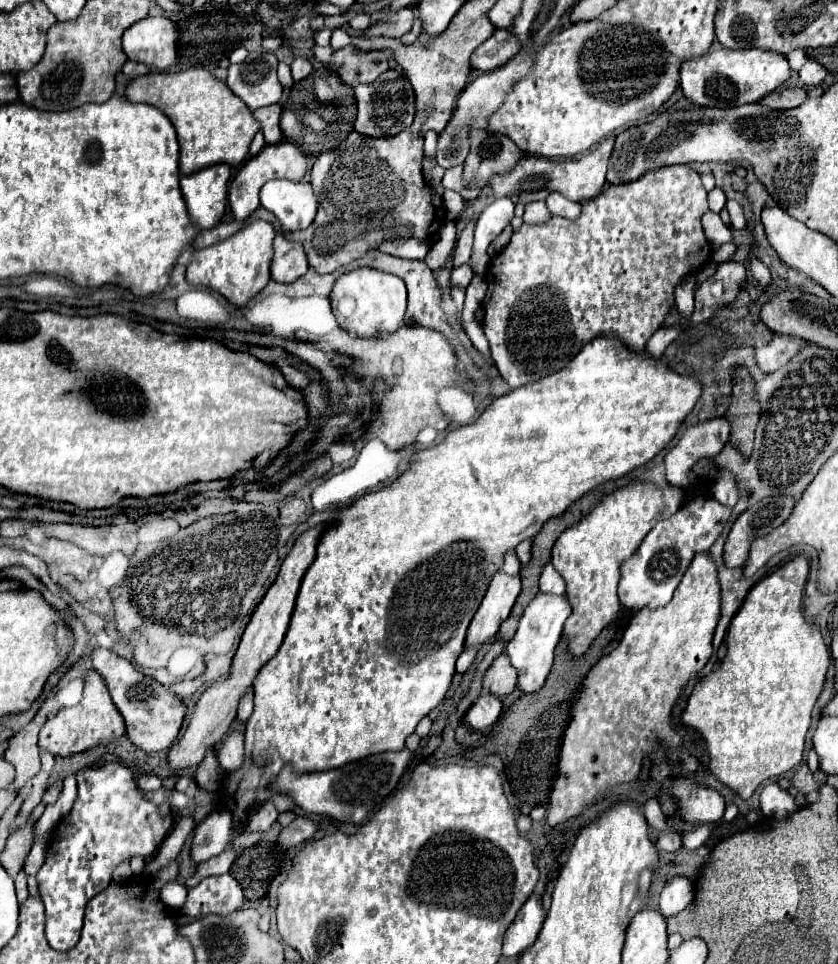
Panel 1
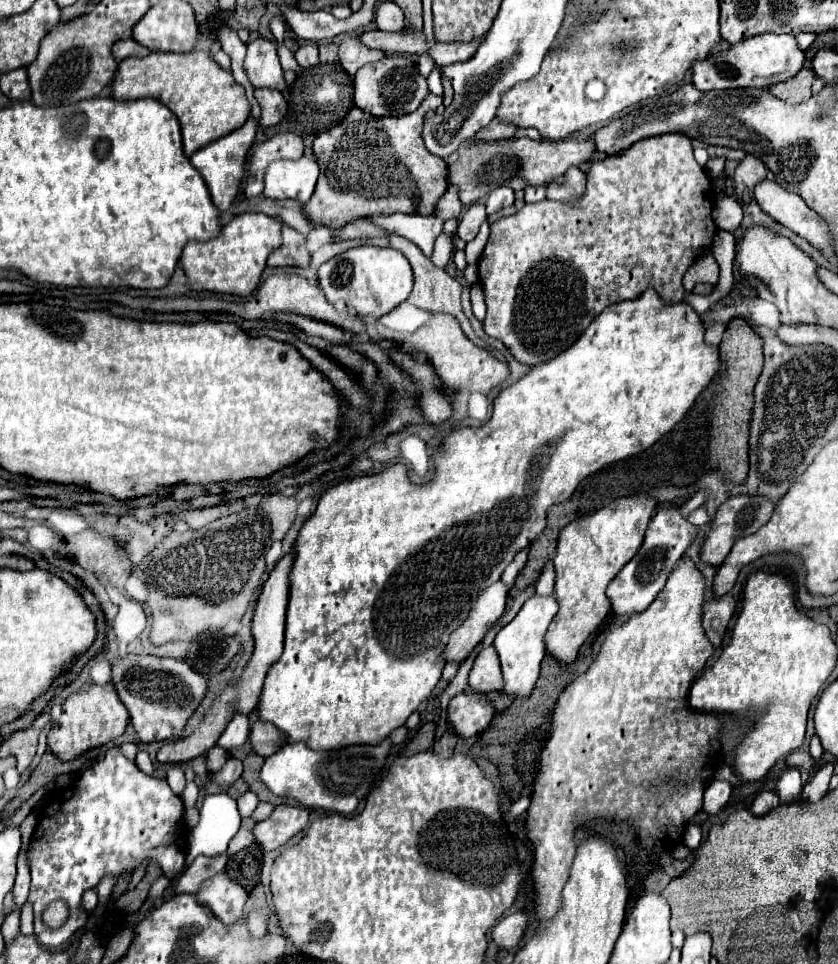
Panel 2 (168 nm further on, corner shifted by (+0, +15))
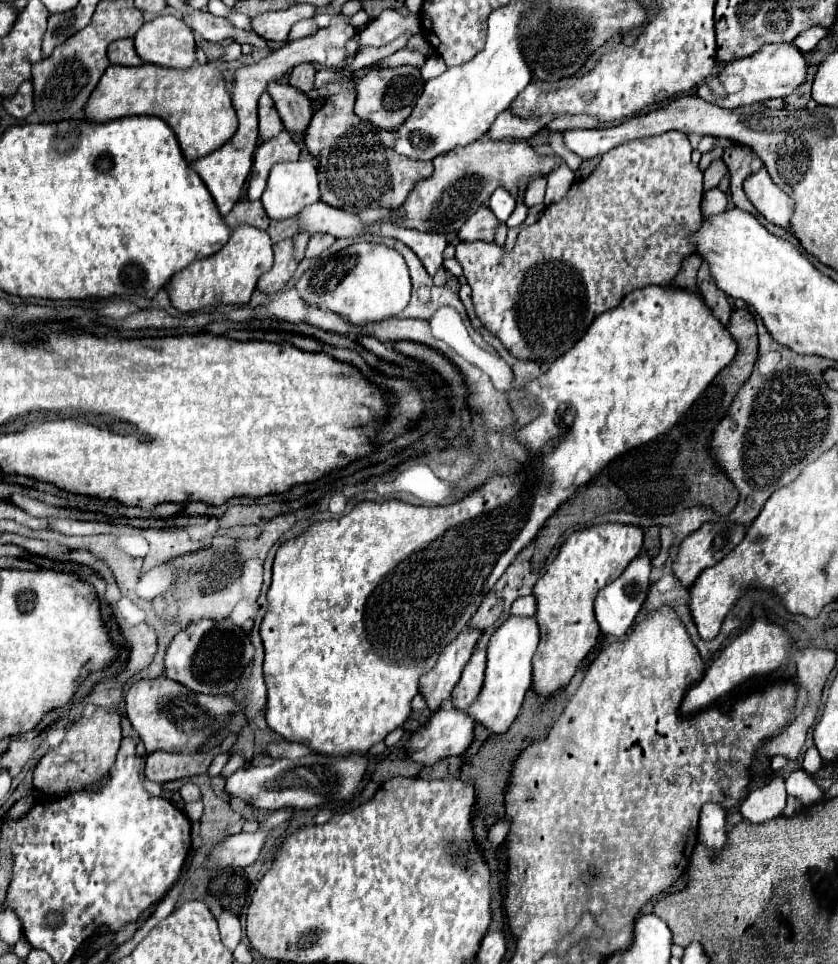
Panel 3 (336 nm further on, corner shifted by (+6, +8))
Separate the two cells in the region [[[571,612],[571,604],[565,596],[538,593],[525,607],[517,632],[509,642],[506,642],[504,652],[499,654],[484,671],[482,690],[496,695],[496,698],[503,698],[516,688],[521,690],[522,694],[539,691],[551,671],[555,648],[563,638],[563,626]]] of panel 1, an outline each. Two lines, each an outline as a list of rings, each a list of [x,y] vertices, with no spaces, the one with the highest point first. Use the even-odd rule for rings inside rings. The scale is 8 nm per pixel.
[[[541,593],[525,607],[517,632],[506,642],[504,648],[509,664],[516,670],[516,688],[521,690],[522,694],[535,693],[546,683],[553,665],[555,648],[563,638],[563,626],[571,612],[571,604],[565,596]]]
[[[504,652],[499,654],[482,677],[482,690],[496,698],[511,694],[516,689],[516,670],[509,664]]]

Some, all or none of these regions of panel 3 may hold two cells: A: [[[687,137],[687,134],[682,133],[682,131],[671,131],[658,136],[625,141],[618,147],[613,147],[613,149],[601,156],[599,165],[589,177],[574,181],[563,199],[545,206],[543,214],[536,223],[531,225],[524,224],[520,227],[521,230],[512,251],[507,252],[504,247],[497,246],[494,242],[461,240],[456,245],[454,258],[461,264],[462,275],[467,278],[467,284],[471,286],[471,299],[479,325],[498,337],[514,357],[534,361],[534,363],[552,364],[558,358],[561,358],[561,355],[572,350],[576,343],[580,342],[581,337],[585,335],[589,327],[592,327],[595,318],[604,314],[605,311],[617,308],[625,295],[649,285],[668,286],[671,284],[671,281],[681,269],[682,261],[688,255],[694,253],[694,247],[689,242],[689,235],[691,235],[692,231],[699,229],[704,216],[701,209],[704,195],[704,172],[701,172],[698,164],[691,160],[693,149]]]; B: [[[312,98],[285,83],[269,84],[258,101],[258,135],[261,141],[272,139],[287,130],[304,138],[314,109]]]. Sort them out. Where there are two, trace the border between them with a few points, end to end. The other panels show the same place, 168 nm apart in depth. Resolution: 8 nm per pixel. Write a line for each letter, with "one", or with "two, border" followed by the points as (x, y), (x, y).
A: one
B: two, border (265, 92), (272, 98), (284, 129)

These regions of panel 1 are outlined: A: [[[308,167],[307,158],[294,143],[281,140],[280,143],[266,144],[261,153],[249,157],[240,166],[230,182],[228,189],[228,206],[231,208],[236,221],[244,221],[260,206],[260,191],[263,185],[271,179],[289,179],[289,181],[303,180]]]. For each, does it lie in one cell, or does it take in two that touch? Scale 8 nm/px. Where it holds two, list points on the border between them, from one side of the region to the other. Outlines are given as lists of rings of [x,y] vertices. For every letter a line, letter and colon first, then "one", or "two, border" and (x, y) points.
A: one

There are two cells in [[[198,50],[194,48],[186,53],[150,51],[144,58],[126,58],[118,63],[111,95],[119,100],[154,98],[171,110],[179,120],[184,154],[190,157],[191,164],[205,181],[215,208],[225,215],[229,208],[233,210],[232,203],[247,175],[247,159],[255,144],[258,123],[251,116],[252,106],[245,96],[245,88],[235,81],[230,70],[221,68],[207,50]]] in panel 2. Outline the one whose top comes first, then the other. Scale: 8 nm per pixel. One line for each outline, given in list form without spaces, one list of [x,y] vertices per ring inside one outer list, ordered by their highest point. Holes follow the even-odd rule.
[[[194,48],[186,53],[150,51],[144,58],[126,58],[118,63],[112,81],[111,95],[114,98],[119,100],[154,98],[171,110],[172,115],[179,120],[183,150],[187,157],[191,157],[194,152],[215,142],[218,138],[241,128],[250,118],[252,107],[245,96],[245,88],[235,81],[230,70],[221,68],[207,50],[197,52],[198,50],[199,48]]]
[[[250,116],[241,128],[227,134],[227,136],[218,138],[211,144],[207,144],[190,157],[191,164],[205,181],[211,201],[215,208],[220,210],[221,215],[225,215],[229,208],[232,210],[234,208],[232,203],[235,196],[237,196],[240,185],[243,185],[243,179],[247,175],[247,159],[249,159],[249,154],[255,144],[257,128],[258,123]]]

